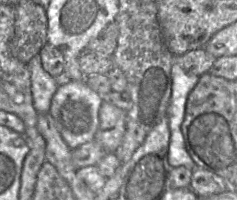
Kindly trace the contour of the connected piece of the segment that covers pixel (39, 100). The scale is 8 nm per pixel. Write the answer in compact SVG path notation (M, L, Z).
M34 55L26 65L30 72L34 108L38 113L48 114L52 97L59 86L43 69L39 55Z

